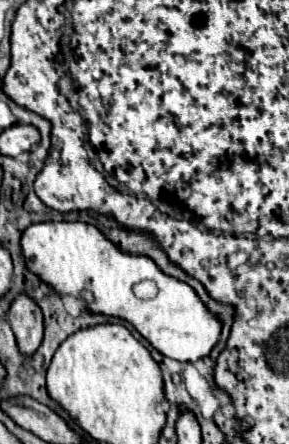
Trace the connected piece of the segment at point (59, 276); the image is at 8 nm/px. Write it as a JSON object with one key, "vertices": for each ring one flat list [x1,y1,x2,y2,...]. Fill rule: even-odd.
{"vertices":[[46,221,46,223,30,225,30,229,26,229,26,233,22,235,22,255,26,257,28,269,32,273,36,273,38,277,42,277,42,281,46,281,48,285,54,285,54,289,58,289,60,295,74,295,74,297,86,299,86,293,90,293,86,307,92,313,104,313,104,315,126,319,128,323,132,323,136,327,136,331,156,351,160,351,162,355,166,355,170,359,184,361,184,363,194,363,194,361,206,357,220,339,222,321,214,313,208,311,208,307,200,301,200,297,196,295,196,291,188,283,178,281,178,279,162,273,158,269,158,265,146,255,128,255,128,253,124,253,98,227,94,227,90,223,82,223,82,221,60,221,60,223],[144,279,152,279,158,285,158,295,150,301,142,301,132,293,132,285,138,283,138,281,144,281]]}

